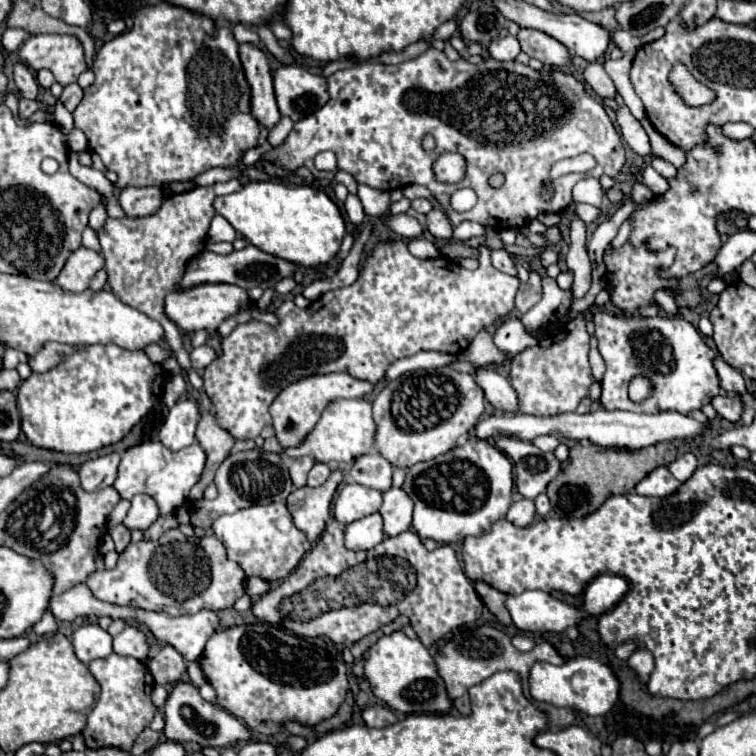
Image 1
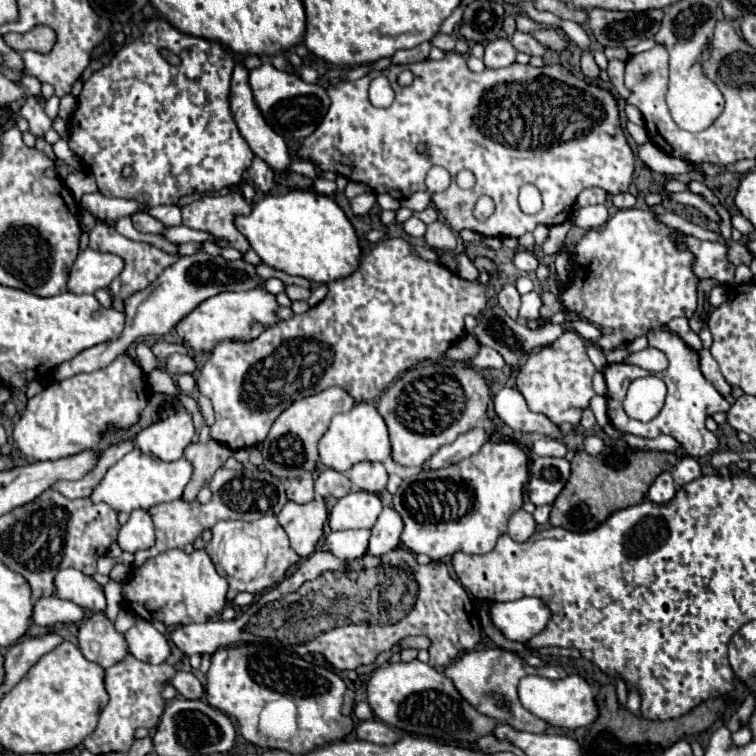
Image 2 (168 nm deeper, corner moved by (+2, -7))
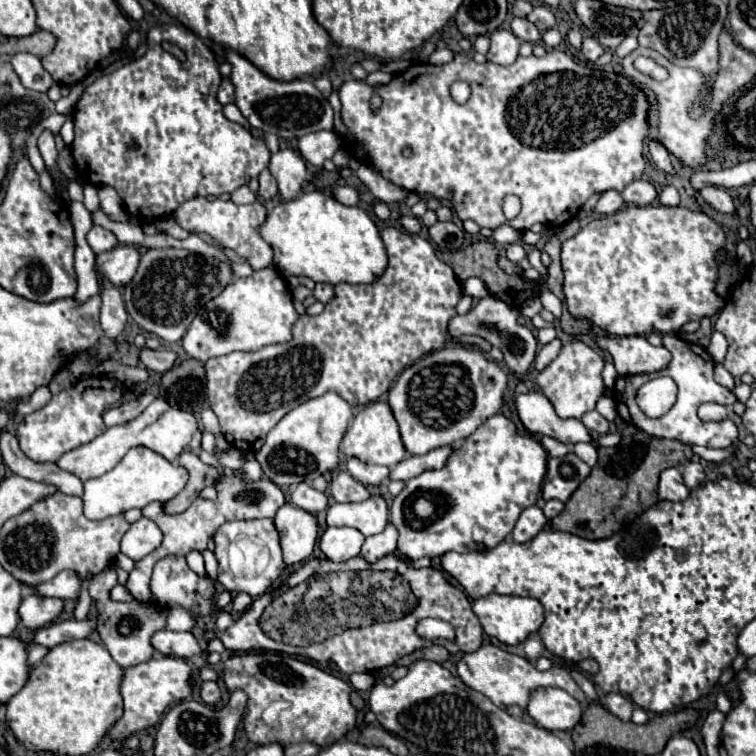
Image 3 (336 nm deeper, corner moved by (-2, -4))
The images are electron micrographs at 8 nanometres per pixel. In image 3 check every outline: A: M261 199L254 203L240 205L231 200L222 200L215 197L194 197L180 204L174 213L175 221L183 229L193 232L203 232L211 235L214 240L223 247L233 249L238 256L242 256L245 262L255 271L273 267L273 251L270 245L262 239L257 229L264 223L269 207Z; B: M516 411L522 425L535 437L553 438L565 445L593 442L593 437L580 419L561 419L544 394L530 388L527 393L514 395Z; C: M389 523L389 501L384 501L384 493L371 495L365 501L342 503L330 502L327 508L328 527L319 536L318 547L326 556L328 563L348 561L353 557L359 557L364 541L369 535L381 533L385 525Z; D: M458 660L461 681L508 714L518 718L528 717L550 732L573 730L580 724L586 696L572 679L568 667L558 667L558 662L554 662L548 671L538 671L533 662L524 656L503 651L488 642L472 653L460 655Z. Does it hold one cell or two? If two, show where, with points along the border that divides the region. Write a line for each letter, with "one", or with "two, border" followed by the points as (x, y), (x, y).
A: one
B: one
C: two, border (328, 526), (351, 526), (356, 528), (365, 537)
D: two, border (583, 703), (559, 686), (537, 686), (528, 695), (526, 716)

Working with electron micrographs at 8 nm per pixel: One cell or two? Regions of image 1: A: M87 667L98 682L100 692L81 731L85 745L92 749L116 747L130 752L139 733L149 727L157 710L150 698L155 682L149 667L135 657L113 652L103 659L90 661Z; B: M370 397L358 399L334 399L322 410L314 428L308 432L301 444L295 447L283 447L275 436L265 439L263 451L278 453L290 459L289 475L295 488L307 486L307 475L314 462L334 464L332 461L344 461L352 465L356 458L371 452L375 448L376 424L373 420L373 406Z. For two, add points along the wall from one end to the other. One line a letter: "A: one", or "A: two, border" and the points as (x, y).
A: one
B: two, border (290, 460), (307, 454), (315, 461)

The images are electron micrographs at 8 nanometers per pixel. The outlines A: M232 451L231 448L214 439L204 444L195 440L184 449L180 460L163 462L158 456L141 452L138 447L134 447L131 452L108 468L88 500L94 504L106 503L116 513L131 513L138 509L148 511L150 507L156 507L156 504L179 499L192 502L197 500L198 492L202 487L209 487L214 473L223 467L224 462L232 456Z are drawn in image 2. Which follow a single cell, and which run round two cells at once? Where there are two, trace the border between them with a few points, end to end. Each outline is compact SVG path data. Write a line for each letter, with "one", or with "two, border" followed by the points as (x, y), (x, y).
A: two, border (182, 457), (191, 465), (192, 470), (190, 479), (182, 490), (181, 498)

